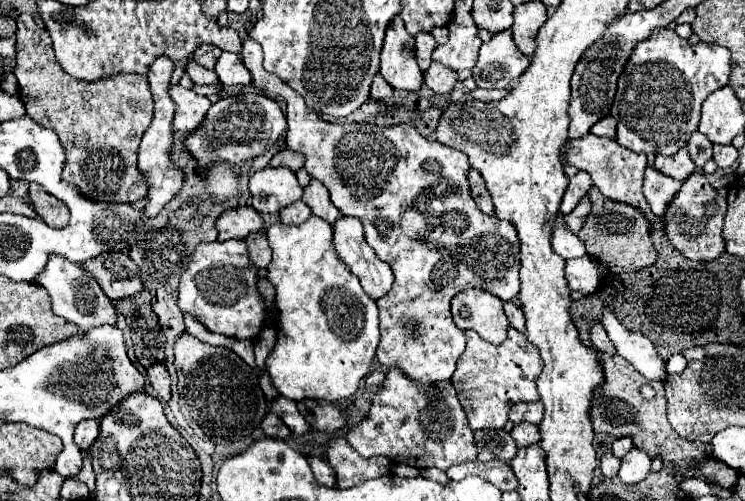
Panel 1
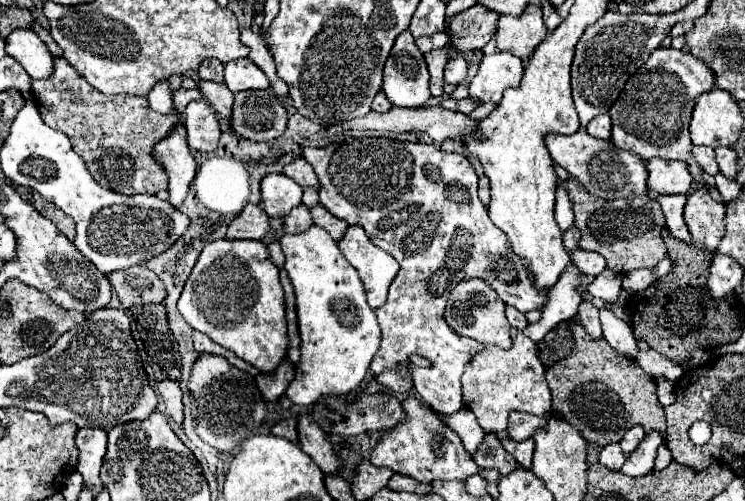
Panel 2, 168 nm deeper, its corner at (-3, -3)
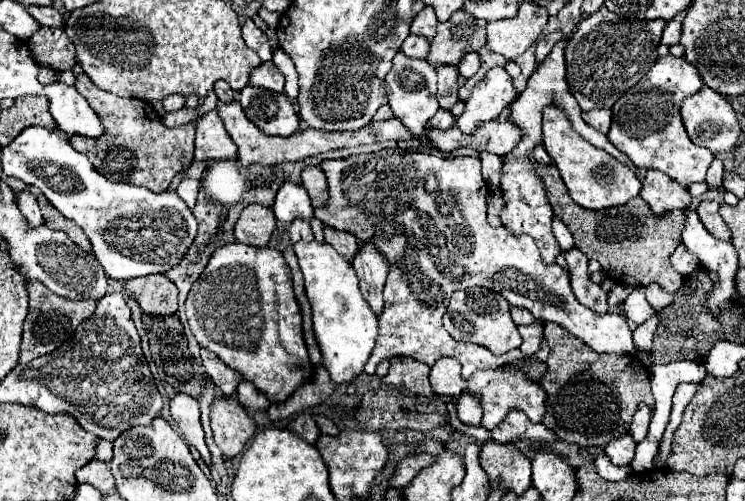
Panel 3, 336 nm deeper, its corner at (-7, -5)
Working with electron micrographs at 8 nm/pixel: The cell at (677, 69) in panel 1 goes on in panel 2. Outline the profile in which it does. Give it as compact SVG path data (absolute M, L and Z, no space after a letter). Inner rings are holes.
M656 48L648 62L628 78L624 90L608 112L612 118L612 142L622 150L638 154L642 160L684 160L688 162L694 180L700 182L702 170L690 154L692 142L688 126L696 98L712 88L714 72L700 58L676 48Z

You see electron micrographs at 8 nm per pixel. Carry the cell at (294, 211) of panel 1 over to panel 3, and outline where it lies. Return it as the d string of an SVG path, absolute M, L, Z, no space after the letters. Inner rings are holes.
M294 220L290 224L290 238L292 238L292 242L300 242L300 240L310 242L310 240L314 240L314 232L306 220Z

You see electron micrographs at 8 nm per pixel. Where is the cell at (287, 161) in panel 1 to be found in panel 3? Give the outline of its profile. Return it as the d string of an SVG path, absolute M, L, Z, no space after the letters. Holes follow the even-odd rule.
M306 166L302 170L302 186L306 188L308 196L312 198L312 206L320 208L328 204L328 184L326 176L318 166Z

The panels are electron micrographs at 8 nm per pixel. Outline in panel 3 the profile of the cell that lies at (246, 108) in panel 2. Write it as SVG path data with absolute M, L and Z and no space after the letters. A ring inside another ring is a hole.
M246 86L240 90L238 102L244 108L248 120L270 136L288 138L298 130L300 118L284 94L258 86Z

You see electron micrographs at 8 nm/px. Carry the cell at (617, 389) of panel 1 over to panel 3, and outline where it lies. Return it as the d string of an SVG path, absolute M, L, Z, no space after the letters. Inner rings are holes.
M554 322L544 326L544 336L550 346L550 356L546 360L546 374L538 382L546 392L546 414L542 424L558 438L584 448L604 448L610 440L628 430L640 402L654 408L650 374L638 356L594 354Z

